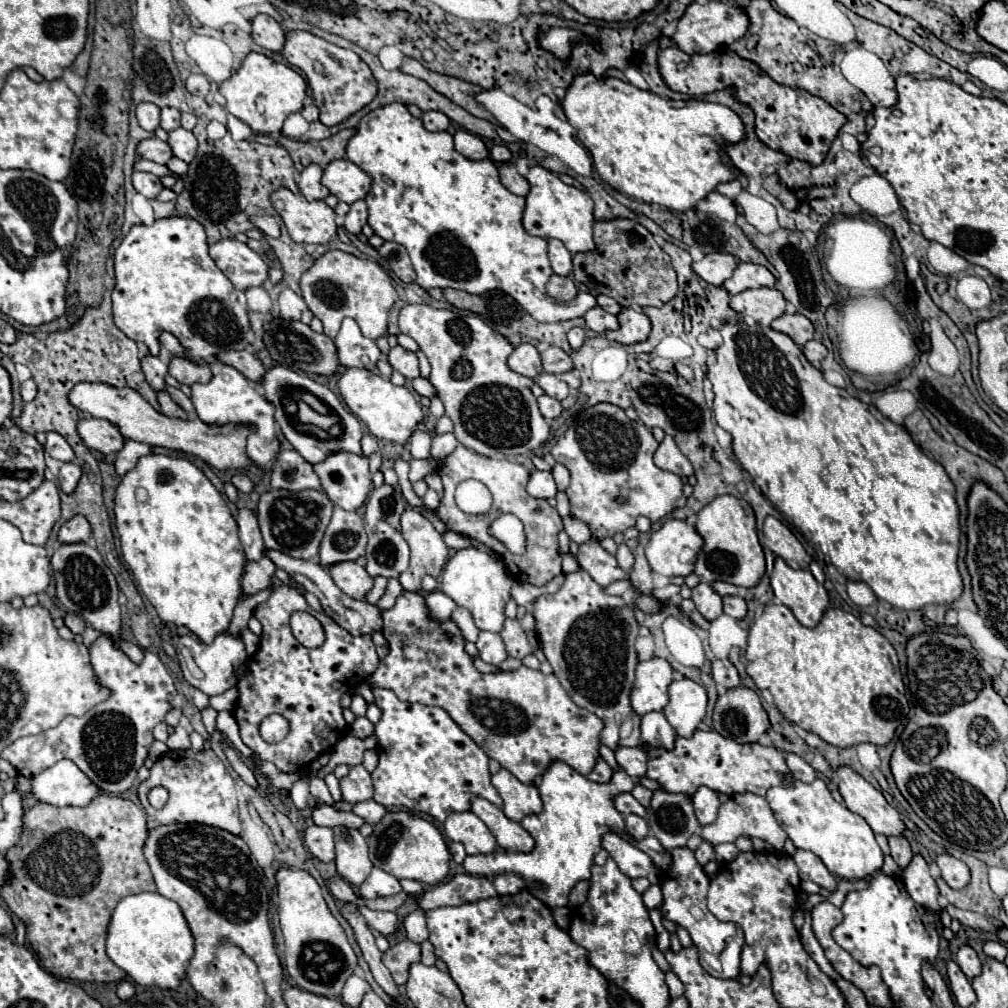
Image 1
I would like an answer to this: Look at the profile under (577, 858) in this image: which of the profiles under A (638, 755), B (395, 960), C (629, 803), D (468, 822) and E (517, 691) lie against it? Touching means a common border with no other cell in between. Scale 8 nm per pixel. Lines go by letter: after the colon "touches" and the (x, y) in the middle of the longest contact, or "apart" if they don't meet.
A: touches (628, 774)
B: apart
C: touches (614, 803)
D: touches (483, 853)
E: touches (566, 764)

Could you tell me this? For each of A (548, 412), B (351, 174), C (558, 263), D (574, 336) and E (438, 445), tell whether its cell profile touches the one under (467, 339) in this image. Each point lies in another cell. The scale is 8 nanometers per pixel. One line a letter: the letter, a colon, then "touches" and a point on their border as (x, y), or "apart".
A: touches (540, 411)
B: apart
C: apart
D: apart
E: touches (456, 437)

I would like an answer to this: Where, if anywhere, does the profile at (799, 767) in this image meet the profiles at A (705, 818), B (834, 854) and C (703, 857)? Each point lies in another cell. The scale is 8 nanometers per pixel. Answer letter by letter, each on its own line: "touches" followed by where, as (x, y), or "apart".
A: apart
B: touches (804, 782)
C: apart

